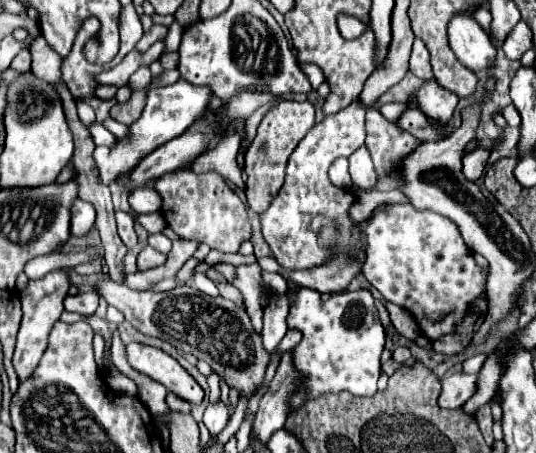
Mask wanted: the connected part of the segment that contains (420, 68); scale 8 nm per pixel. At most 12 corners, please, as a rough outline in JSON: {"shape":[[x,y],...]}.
{"shape":[[422,39],[414,41],[410,71],[420,79],[434,77],[430,53]]}

